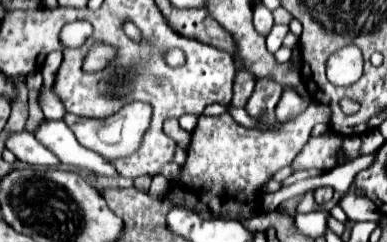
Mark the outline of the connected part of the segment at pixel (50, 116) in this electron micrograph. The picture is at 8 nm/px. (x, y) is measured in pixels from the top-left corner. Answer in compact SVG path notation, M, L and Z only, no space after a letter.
M51 90L41 96L41 110L47 120L63 120L65 116L63 104L59 102L59 98L55 98L55 94L51 94Z

